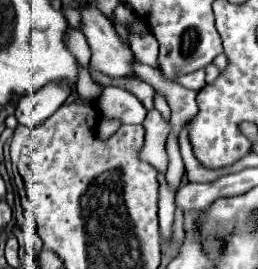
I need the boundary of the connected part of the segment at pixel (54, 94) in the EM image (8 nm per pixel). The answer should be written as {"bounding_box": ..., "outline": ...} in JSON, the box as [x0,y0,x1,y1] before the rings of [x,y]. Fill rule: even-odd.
{"bounding_box":[16,85,70,129],"outline":[[[46,85],[44,89],[22,97],[16,107],[16,119],[20,125],[34,129],[46,121],[70,95],[68,85]]]}

